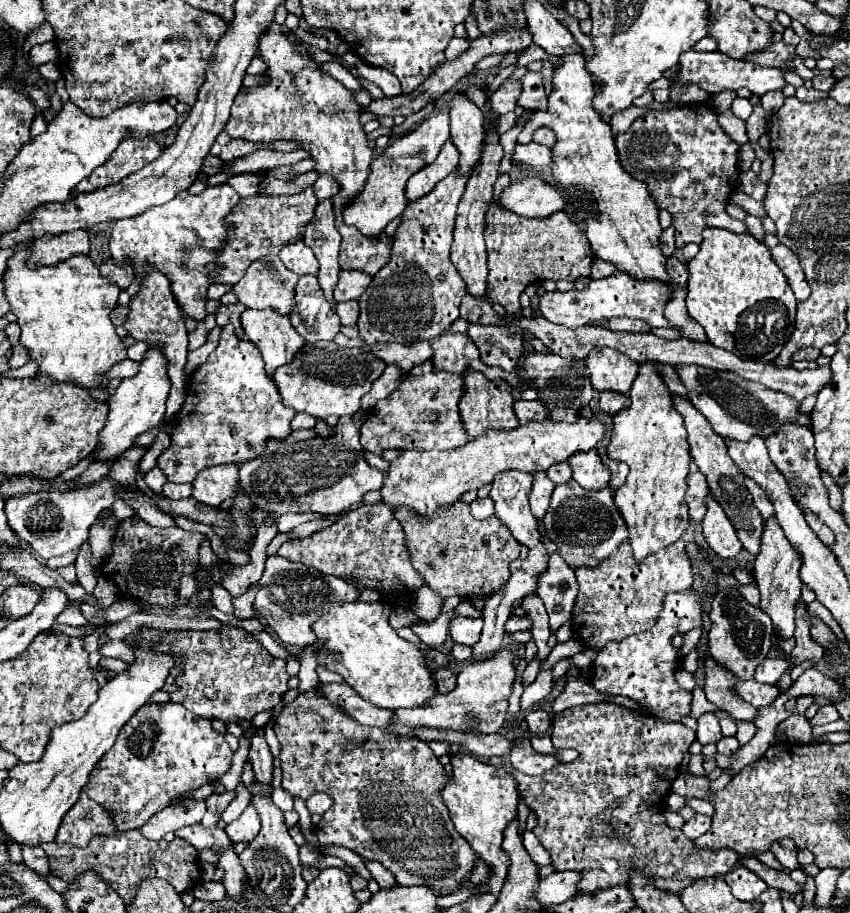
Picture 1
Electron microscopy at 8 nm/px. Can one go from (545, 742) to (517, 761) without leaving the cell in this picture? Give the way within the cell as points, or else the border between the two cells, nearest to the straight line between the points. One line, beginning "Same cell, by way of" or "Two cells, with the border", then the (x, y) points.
Two cells, with the border (530, 736), (530, 742), (533, 750), (536, 750), (539, 754), (552, 755)

